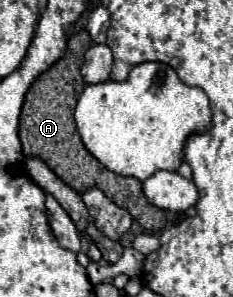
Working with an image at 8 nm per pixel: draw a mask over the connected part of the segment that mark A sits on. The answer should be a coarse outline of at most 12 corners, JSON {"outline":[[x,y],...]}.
{"outline":[[86,31],[38,75],[20,115],[22,153],[72,189],[98,187],[146,233],[164,229],[142,181],[108,171],[74,123]]}

